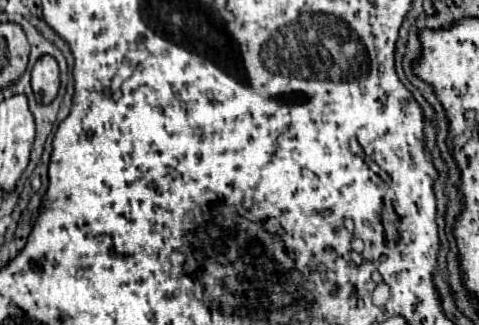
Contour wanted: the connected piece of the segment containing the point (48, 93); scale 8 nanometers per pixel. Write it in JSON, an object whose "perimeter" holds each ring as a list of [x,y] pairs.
{"perimeter":[[[42,55],[32,67],[32,89],[42,103],[50,103],[60,87],[58,63],[52,55]]]}

